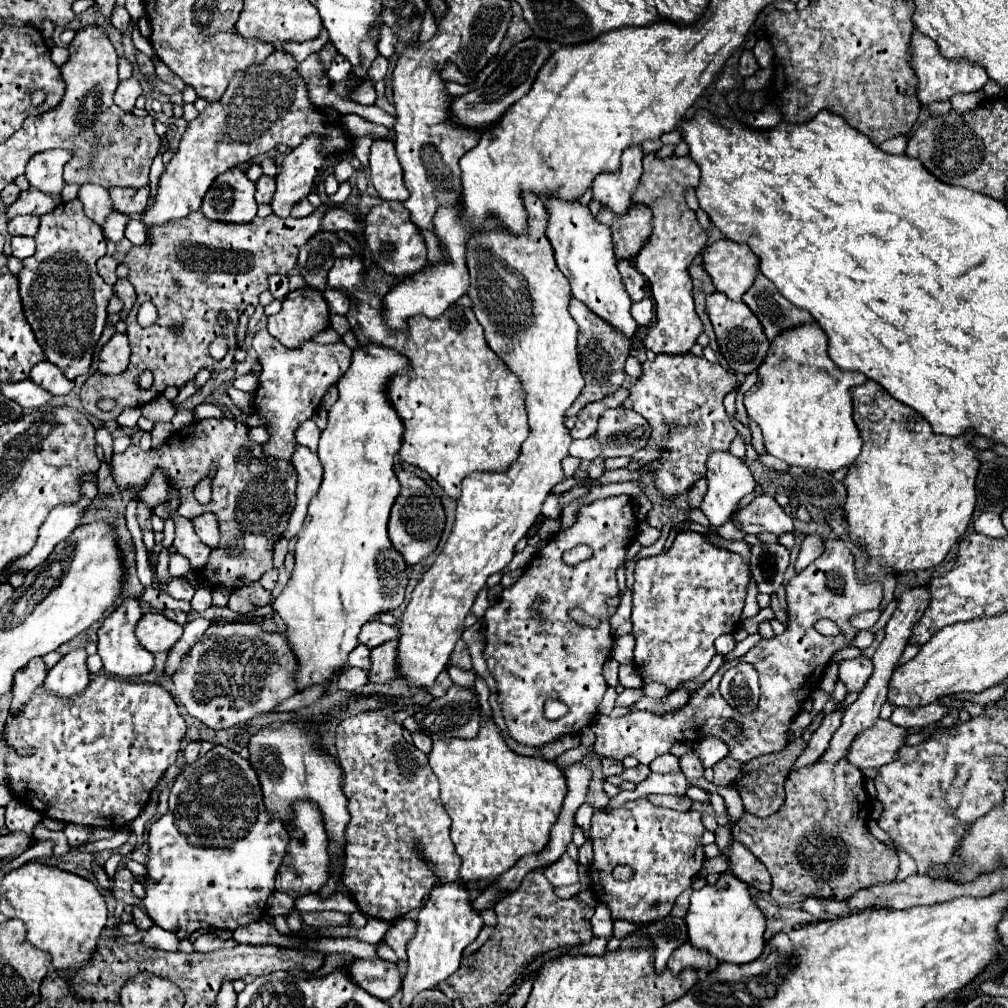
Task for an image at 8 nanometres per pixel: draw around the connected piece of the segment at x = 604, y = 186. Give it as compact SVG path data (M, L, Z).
M632 146L626 148L622 154L620 168L616 172L602 172L602 176L596 176L594 180L594 198L610 206L616 216L624 216L630 208L632 194L640 182L642 176L642 148Z

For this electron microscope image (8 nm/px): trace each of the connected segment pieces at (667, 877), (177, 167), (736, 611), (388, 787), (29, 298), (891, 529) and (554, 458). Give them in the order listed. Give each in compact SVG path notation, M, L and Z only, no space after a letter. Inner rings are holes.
M644 798L626 802L618 808L596 810L592 816L592 826L590 826L590 840L594 848L594 860L590 864L590 878L592 878L592 890L596 898L612 910L614 920L622 918L628 922L650 922L650 920L668 916L676 898L692 886L696 872L702 868L702 862L706 858L702 844L700 844L702 834L704 834L704 826L700 822L700 812L696 810L676 812L670 808L654 806ZM618 864L632 866L634 870L632 880L618 882L612 876L612 870Z
M276 50L264 62L252 64L244 72L236 72L224 96L190 122L180 140L178 152L160 178L154 206L140 216L142 222L148 226L158 226L170 220L186 218L190 212L200 210L202 198L216 176L270 152L280 142L288 148L296 148L306 136L316 134L324 138L322 156L348 152L348 148L354 144L354 136L344 130L342 122L304 116L308 110L318 108L308 98L306 84L298 74L298 62L292 58L292 54Z
M678 532L668 550L658 556L644 558L634 570L634 604L632 604L632 634L636 638L634 664L644 682L660 682L678 688L682 682L700 676L716 656L714 640L722 634L732 634L744 608L750 586L748 564L740 554L726 552L708 544L696 532Z
M380 708L380 710L370 710L370 712L360 712L356 716L350 716L346 720L340 722L338 730L336 730L336 748L338 748L338 760L340 766L344 770L344 780L342 780L342 788L344 788L344 796L348 796L348 812L350 812L350 822L346 828L346 866L342 872L342 884L348 888L352 900L358 904L360 912L370 916L370 918L380 918L380 920L398 920L404 914L408 914L410 910L416 910L422 906L424 896L430 894L430 890L438 884L438 882L456 882L458 876L458 868L460 868L460 856L454 850L454 844L450 840L450 818L440 802L440 784L436 774L432 772L430 764L428 764L428 756L424 752L420 752L414 746L408 746L402 738L402 724L394 722L394 708Z
M74 198L40 216L40 230L34 240L36 252L22 260L24 268L18 274L26 320L46 360L56 364L68 380L74 380L90 370L102 324L106 324L106 306L114 294L96 270L98 258L106 254L106 238L102 228L84 214L80 198Z
M868 380L864 386L856 386L852 390L852 396L854 422L862 436L862 452L842 480L842 484L846 486L846 502L842 510L850 540L866 554L862 574L870 578L880 574L902 574L934 568L944 562L950 548L966 532L966 526L974 512L974 480L980 462L976 460L976 450L966 442L974 438L974 434L964 434L958 438L934 434L922 414L892 398L874 380Z
M524 192L524 208L528 212L528 232L516 236L506 228L496 230L472 230L466 244L466 266L470 272L468 296L472 300L472 310L484 328L488 346L512 368L520 378L526 392L526 412L530 434L520 448L520 456L506 472L474 472L462 480L462 494L458 498L456 522L444 550L438 554L436 562L422 576L412 592L410 604L402 616L400 624L400 646L398 646L398 670L400 676L416 688L432 686L436 676L448 666L448 658L454 650L456 640L464 632L464 618L470 612L478 592L486 586L490 574L500 572L510 564L514 556L514 546L526 536L530 526L540 516L540 506L554 484L562 482L560 460L568 456L572 444L570 430L564 426L564 412L578 398L584 388L584 378L578 364L576 334L578 326L568 312L570 284L566 276L556 268L554 250L544 234L546 228L546 208L540 196Z

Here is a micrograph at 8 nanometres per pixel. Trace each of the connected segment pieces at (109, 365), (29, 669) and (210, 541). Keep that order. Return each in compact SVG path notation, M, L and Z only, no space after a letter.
M116 332L100 352L98 372L102 374L122 374L130 362L128 338L122 332Z
M34 658L28 662L28 666L24 670L20 670L20 674L16 674L14 678L14 688L12 688L12 706L10 706L10 712L16 712L20 710L30 694L34 692L36 686L40 686L44 680L46 680L46 674L48 674L48 668L44 664L42 658Z
M202 514L198 518L192 520L194 530L198 534L198 538L208 546L208 548L216 548L218 546L218 520L214 514Z

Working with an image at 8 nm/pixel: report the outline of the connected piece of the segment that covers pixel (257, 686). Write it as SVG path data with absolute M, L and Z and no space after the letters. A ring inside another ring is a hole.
M228 622L228 624L212 624L204 632L204 636L184 656L184 662L180 662L180 670L176 670L172 682L180 704L186 708L190 716L200 720L208 728L222 730L238 726L262 712L270 712L276 704L294 696L296 694L294 670L296 670L296 658L282 634L264 632L258 622Z

